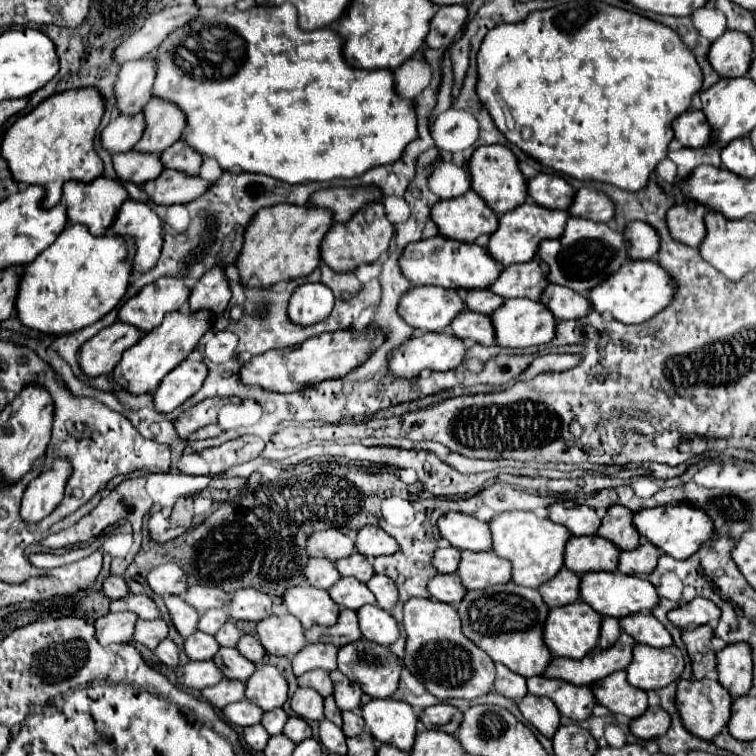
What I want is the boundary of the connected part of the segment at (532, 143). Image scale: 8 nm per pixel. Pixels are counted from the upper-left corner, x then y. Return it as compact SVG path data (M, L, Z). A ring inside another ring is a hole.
M568 1L568 3L560 3L546 11L534 11L534 13L530 13L530 17L526 17L526 21L494 27L482 41L482 47L478 53L478 73L480 73L478 97L490 111L496 127L506 135L506 139L510 143L518 145L530 157L534 157L536 161L540 161L560 173L566 173L566 175L582 179L582 181L610 183L610 185L616 185L626 191L638 191L648 185L648 179L654 173L656 165L662 159L666 159L666 155L668 155L668 145L674 139L672 121L678 115L682 115L682 111L686 113L692 107L692 95L700 91L702 79L704 79L694 53L690 53L690 49L684 45L684 41L678 37L678 33L674 29L670 29L662 23L656 23L644 15L626 11L622 7L612 7L612 5L606 5L600 1Z

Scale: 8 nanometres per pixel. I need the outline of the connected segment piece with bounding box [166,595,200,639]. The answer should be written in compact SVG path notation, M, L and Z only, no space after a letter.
M172 595L166 599L166 607L172 619L172 625L176 627L176 631L186 639L196 631L196 623L198 623L198 611L192 609L190 605L186 605L180 597Z

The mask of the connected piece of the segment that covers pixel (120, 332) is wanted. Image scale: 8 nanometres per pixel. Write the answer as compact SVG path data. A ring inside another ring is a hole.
M116 321L114 325L102 329L98 335L94 335L90 341L86 341L80 349L80 367L86 375L106 375L112 373L112 369L122 359L122 353L136 345L144 333L140 329L134 329L134 325Z

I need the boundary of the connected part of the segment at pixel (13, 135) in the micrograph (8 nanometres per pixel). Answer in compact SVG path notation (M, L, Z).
M76 89L66 93L56 93L56 97L48 97L34 111L16 119L16 123L2 137L2 157L8 161L10 171L18 183L26 185L42 185L46 189L46 207L54 207L62 199L62 185L66 181L84 181L90 183L102 175L104 165L94 149L96 129L104 115L104 97L98 89Z

